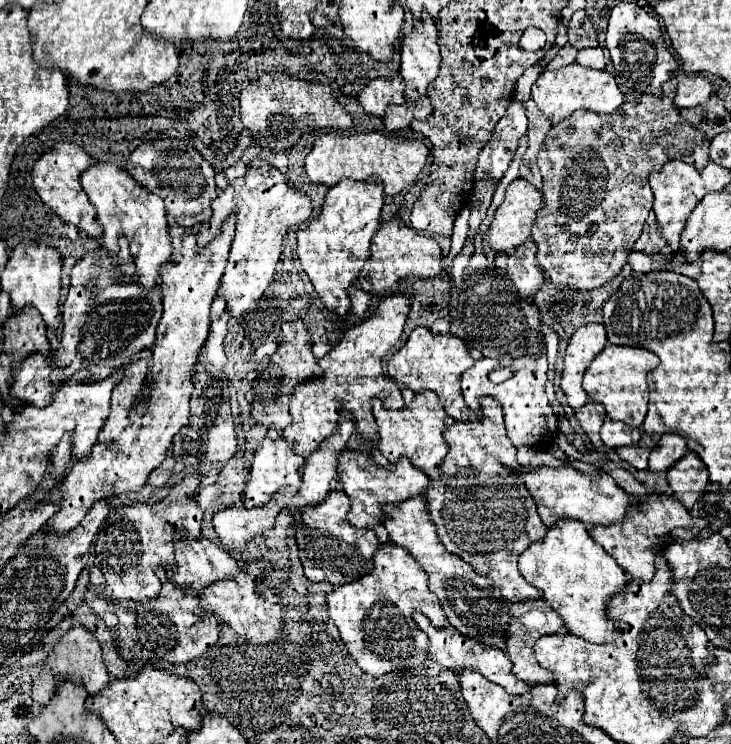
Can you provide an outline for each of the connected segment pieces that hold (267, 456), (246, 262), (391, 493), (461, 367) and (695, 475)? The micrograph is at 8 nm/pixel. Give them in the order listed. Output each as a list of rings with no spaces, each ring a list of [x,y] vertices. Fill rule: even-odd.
[[[265,438],[253,458],[253,466],[251,466],[249,482],[247,482],[247,490],[245,490],[245,504],[247,506],[265,506],[271,500],[271,496],[275,492],[279,492],[281,488],[285,488],[285,486],[299,488],[299,482],[301,482],[299,470],[303,464],[305,464],[305,458],[293,450],[291,442]]]
[[[254,160],[248,165],[244,177],[229,181],[227,190],[223,190],[219,198],[215,198],[211,208],[213,208],[213,216],[209,222],[201,224],[197,234],[197,246],[205,248],[215,236],[221,234],[223,222],[229,216],[235,216],[237,228],[231,244],[227,270],[221,278],[219,296],[225,298],[227,312],[239,320],[269,290],[273,276],[277,272],[283,238],[293,226],[299,226],[309,218],[311,202],[307,196],[297,192],[292,182],[275,166],[265,160]]]
[[[343,450],[339,458],[339,480],[343,484],[345,494],[351,498],[351,510],[347,514],[347,520],[351,526],[357,530],[369,530],[385,522],[385,512],[381,506],[399,506],[401,502],[415,498],[415,496],[425,496],[427,486],[431,478],[417,466],[413,466],[407,458],[401,458],[397,464],[387,464],[381,466],[365,454],[357,454],[353,450]]]
[[[415,328],[411,332],[407,344],[389,360],[387,374],[401,386],[411,388],[413,392],[425,392],[425,390],[437,392],[445,412],[455,420],[467,422],[471,410],[463,402],[459,378],[473,362],[475,360],[469,356],[469,350],[461,338],[451,336],[451,334],[431,334],[427,328]]]
[[[689,452],[667,470],[667,482],[673,490],[673,496],[677,496],[687,510],[691,510],[707,488],[709,474],[701,458],[695,452]]]

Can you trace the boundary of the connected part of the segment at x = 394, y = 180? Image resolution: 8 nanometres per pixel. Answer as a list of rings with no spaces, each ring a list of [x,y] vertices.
[[[329,132],[317,136],[313,150],[305,158],[305,172],[311,182],[321,182],[327,188],[335,186],[343,178],[367,180],[371,176],[377,176],[385,184],[383,196],[393,198],[415,182],[415,178],[423,172],[427,164],[427,156],[429,156],[429,148],[419,140],[399,140],[379,132],[369,132],[359,136],[341,136]]]

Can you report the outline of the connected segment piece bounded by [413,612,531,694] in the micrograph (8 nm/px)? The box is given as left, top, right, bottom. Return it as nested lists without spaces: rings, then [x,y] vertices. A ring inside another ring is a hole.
[[[415,612],[413,614],[417,626],[429,636],[429,654],[445,668],[445,670],[451,670],[455,674],[463,672],[463,670],[473,670],[473,672],[479,672],[483,674],[487,680],[503,686],[509,694],[525,694],[531,690],[531,686],[523,680],[517,680],[515,674],[513,674],[513,666],[511,666],[511,660],[507,658],[507,654],[503,650],[495,650],[491,646],[479,646],[479,642],[471,642],[471,638],[463,638],[453,626],[445,626],[445,628],[433,628],[429,618],[423,616],[421,612]]]

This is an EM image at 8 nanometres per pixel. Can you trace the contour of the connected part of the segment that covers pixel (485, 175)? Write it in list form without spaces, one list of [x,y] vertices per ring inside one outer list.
[[[513,100],[511,106],[507,108],[505,116],[497,122],[491,140],[485,144],[485,148],[481,150],[479,160],[477,160],[475,188],[473,188],[473,190],[475,190],[475,194],[479,196],[481,204],[479,204],[479,208],[473,208],[473,210],[471,210],[471,220],[469,220],[469,240],[473,240],[473,238],[479,234],[481,222],[483,222],[485,216],[487,216],[487,208],[489,208],[489,204],[491,204],[493,190],[495,190],[495,182],[493,182],[493,180],[499,180],[499,178],[505,174],[505,170],[509,168],[509,164],[511,164],[511,160],[513,160],[513,154],[515,154],[515,150],[517,150],[517,146],[519,146],[519,140],[521,140],[525,134],[527,134],[527,116],[525,116],[525,110],[523,110],[523,106],[521,106],[517,100]]]

